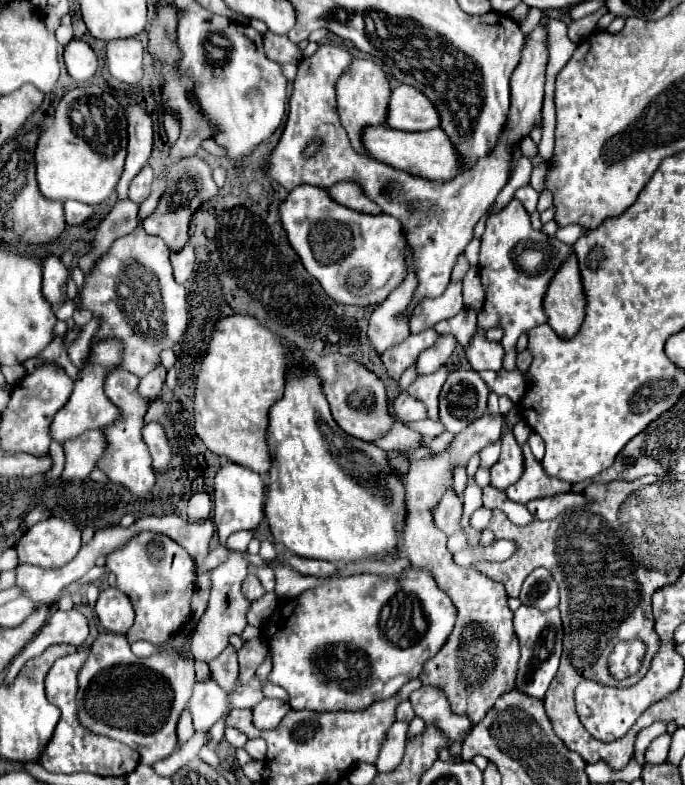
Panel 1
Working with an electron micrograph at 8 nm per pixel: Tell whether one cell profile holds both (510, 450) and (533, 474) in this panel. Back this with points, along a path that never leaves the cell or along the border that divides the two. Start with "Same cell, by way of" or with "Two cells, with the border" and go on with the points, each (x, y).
Two cells, with the border (505, 491), (523, 475), (524, 458), (522, 447)

